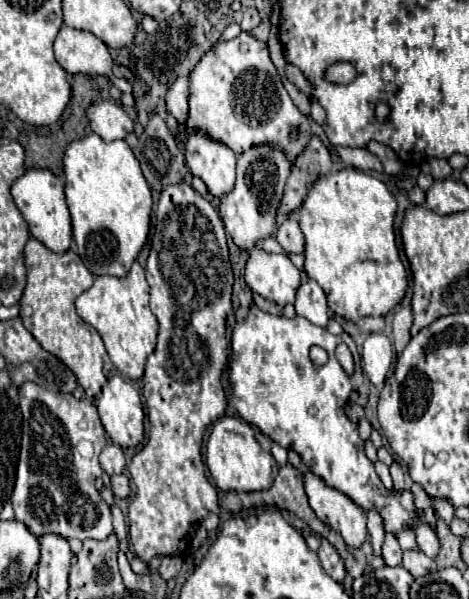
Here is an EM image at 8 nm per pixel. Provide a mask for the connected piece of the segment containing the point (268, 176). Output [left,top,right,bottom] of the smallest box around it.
[220,145,292,251]

